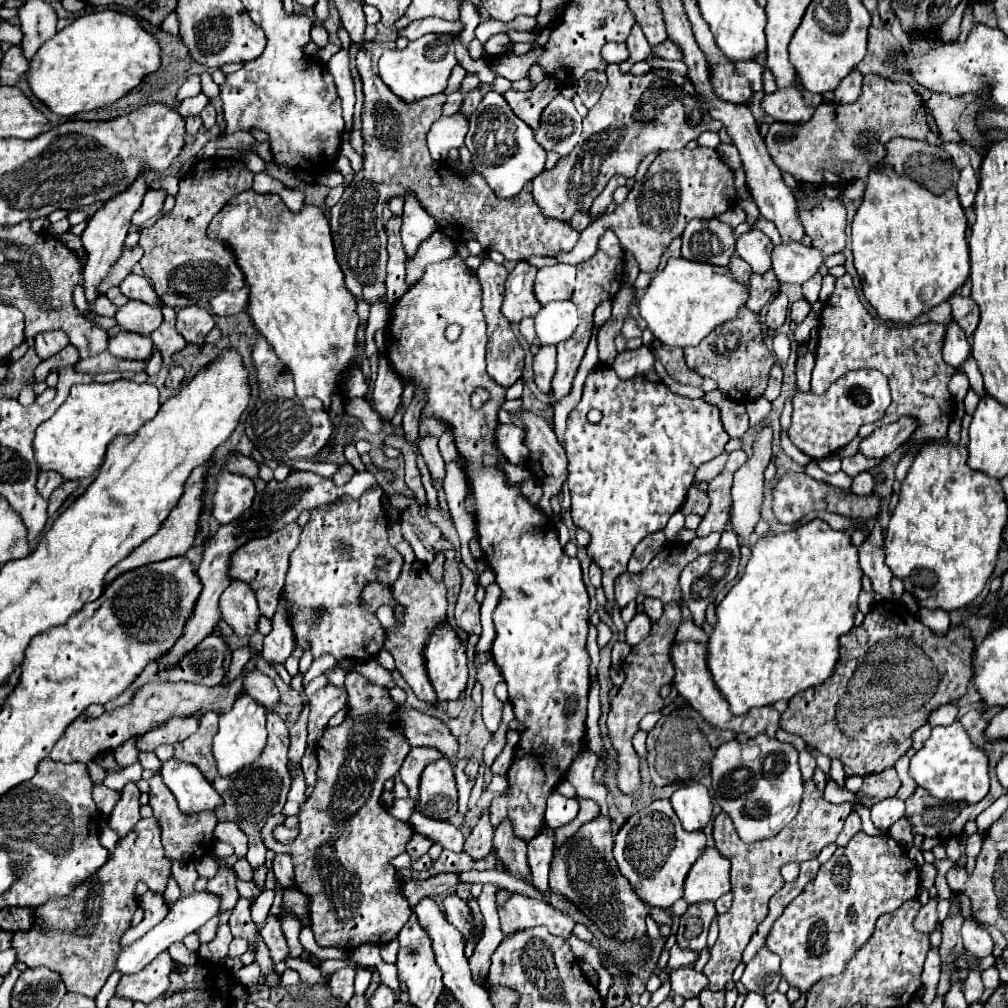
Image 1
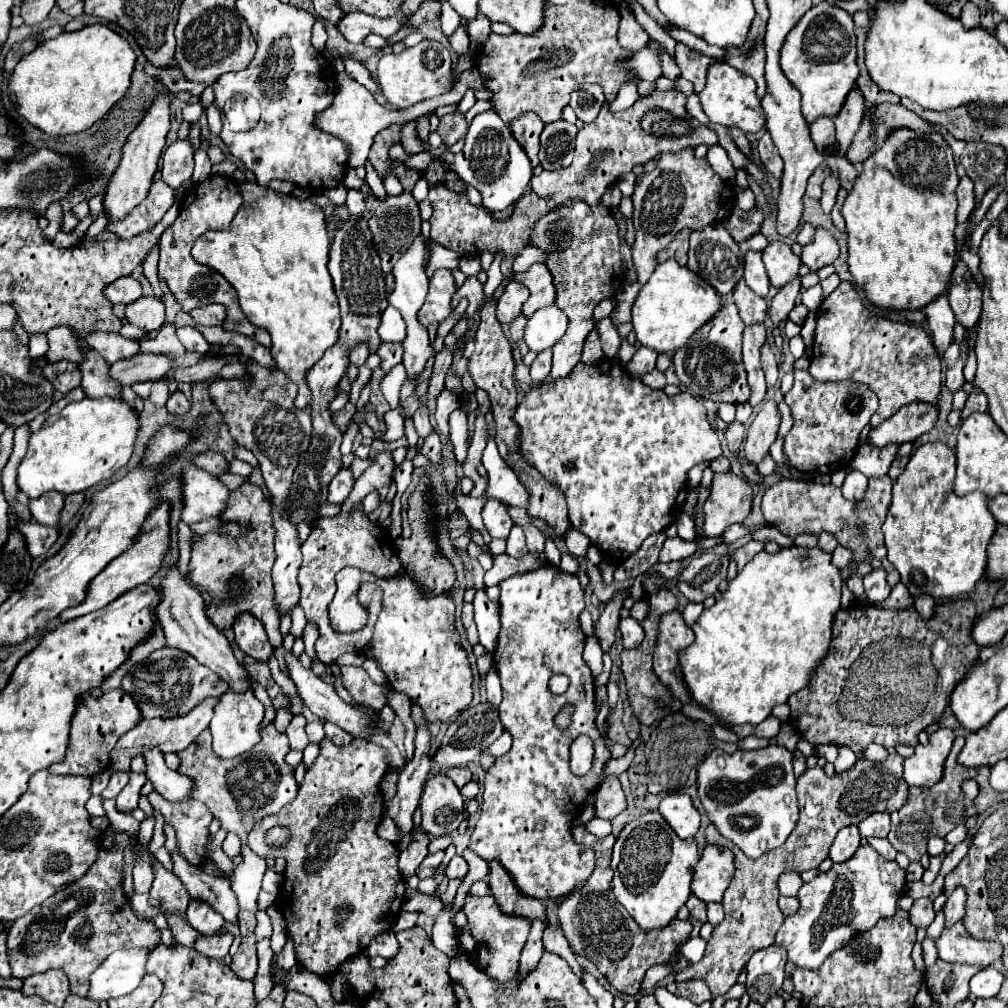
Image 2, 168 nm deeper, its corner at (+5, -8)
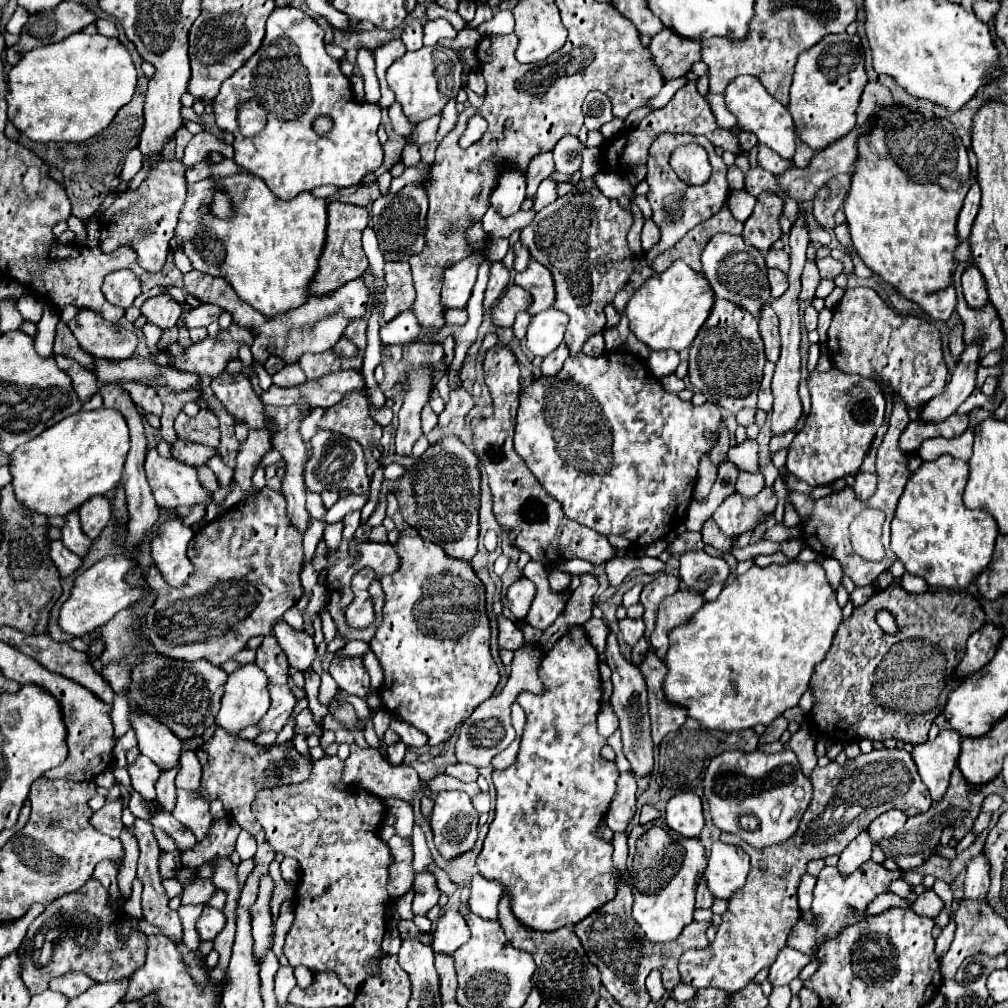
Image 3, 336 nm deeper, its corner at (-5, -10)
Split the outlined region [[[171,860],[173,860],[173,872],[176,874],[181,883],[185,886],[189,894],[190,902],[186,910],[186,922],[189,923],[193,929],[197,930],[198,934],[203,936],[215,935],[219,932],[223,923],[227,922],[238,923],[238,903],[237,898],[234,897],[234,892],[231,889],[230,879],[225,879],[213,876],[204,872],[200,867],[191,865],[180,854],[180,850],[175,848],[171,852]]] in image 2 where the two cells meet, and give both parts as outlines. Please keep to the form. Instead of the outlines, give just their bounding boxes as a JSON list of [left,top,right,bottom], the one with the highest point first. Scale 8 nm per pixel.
[[170,848,238,923],[185,900,226,936]]

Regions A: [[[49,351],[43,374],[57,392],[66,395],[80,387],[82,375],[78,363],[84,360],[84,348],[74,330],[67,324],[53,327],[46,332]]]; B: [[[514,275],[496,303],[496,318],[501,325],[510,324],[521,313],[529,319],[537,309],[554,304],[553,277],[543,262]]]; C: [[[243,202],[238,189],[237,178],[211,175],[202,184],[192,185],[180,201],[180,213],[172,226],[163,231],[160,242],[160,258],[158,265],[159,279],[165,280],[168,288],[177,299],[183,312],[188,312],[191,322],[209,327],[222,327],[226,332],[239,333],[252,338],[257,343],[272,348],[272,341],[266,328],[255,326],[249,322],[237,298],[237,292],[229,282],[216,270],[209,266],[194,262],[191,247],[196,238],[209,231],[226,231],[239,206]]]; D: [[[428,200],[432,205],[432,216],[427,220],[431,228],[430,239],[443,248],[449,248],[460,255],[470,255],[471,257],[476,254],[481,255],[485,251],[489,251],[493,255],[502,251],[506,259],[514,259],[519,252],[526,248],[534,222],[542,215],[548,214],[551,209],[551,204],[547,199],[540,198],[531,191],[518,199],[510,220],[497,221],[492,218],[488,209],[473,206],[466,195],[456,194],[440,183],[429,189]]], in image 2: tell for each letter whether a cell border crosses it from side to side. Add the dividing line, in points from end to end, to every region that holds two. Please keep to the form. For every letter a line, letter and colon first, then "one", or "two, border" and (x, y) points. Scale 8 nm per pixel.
A: two, border (46, 363), (61, 359), (69, 359), (77, 363)
B: two, border (513, 280), (519, 281), (529, 292), (521, 306), (522, 312)
C: two, border (188, 313), (199, 305), (213, 302), (221, 304), (225, 309), (222, 326)
D: one

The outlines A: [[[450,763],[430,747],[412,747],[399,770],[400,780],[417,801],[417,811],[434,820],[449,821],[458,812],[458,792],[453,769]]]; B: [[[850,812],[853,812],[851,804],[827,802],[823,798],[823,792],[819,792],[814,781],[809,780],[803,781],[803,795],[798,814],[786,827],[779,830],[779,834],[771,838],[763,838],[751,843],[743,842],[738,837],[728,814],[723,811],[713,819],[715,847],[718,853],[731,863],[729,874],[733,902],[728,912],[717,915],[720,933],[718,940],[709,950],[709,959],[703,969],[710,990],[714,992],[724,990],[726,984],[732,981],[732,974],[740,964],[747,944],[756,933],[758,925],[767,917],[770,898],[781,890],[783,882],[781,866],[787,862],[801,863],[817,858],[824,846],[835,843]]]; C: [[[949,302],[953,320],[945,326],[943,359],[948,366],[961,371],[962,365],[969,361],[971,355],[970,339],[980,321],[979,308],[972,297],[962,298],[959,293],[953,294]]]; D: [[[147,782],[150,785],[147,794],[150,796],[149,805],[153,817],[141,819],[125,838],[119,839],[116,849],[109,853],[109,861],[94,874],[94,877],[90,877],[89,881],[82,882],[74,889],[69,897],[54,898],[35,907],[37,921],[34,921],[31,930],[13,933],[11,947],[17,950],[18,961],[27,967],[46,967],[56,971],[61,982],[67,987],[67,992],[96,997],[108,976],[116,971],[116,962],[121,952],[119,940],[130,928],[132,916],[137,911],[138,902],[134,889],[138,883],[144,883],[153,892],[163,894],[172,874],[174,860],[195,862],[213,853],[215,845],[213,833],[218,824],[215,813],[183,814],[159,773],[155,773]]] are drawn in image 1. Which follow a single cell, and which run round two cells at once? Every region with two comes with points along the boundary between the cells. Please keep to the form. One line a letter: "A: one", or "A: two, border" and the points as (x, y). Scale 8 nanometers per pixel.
A: two, border (443, 757), (432, 761), (421, 772), (416, 799)
B: one
C: two, border (954, 319), (954, 323), (969, 339)
D: two, border (153, 816), (160, 830), (160, 843), (164, 856), (171, 863)

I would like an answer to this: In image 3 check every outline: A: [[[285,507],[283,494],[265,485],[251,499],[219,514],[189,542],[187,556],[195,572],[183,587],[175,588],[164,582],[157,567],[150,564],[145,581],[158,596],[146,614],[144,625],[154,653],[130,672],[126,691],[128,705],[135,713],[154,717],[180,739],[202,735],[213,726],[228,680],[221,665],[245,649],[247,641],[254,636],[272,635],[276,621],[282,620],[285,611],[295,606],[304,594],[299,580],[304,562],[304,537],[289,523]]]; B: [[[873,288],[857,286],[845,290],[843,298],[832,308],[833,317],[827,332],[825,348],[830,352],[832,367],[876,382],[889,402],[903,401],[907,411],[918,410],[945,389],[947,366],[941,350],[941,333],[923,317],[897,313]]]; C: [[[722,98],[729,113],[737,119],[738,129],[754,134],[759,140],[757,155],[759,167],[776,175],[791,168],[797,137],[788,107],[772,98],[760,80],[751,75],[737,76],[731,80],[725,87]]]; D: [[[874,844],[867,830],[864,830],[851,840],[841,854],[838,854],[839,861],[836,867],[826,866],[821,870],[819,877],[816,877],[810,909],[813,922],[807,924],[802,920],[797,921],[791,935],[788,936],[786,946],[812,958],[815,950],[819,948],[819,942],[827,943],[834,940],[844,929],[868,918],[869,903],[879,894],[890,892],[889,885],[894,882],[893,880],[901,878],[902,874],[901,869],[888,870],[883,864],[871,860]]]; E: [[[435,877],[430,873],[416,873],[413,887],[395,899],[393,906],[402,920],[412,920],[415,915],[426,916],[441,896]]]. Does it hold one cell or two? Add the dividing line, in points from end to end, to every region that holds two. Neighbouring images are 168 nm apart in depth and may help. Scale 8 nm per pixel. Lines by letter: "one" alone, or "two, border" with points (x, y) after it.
A: two, border (154, 653), (188, 661), (205, 657), (220, 665)
B: one
C: two, border (759, 145), (764, 144), (771, 147), (790, 162)
D: two, border (870, 859), (867, 859), (852, 873), (843, 874), (836, 866)
E: two, border (413, 886), (411, 909), (416, 914)

